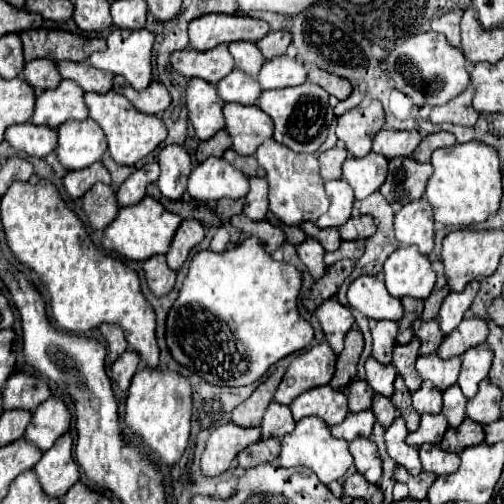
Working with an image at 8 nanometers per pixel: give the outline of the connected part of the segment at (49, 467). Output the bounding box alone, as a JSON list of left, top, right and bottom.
[34,435,78,499]

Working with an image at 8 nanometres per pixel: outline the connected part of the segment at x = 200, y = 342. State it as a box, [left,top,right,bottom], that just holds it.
[166,237,314,387]

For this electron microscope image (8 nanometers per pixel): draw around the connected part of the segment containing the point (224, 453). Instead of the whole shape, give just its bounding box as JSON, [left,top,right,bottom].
[200,423,260,477]

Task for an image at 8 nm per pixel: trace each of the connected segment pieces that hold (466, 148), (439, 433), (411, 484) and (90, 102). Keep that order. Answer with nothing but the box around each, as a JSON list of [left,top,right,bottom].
[[424,141,502,227],[406,415,448,447],[406,471,434,499],[84,91,168,165]]

